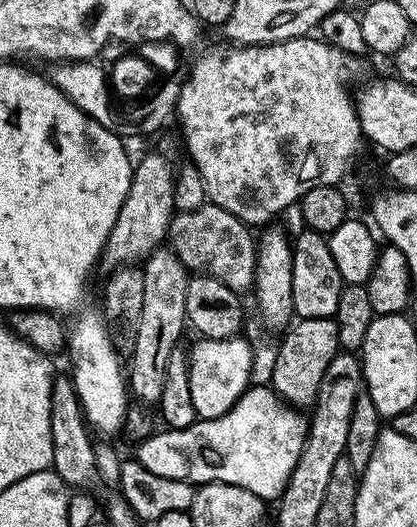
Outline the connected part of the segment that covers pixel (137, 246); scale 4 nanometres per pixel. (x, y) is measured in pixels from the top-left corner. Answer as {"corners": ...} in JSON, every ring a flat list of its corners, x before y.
{"corners":[[147,153,140,161,134,162,131,186,121,203,121,211,111,228,111,234,101,250,102,268,112,271,120,269,122,265,139,265,168,240,167,232,177,212,173,203,176,172,176,162,171,162,167,153]]}

